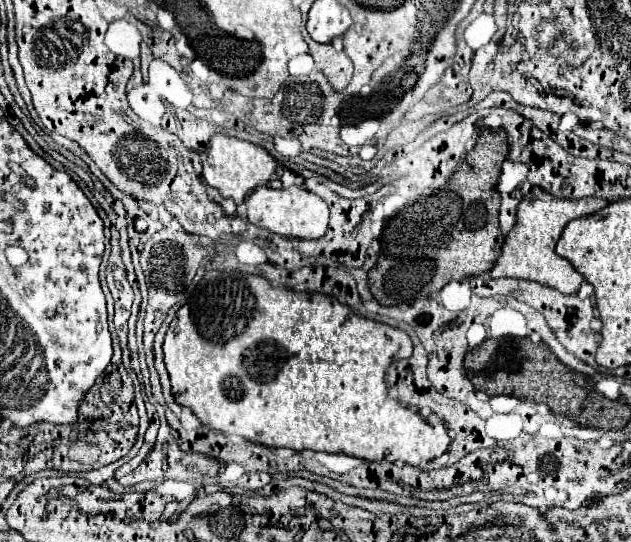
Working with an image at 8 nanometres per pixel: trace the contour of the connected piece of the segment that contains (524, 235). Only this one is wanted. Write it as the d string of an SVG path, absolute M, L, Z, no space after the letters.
M533 187L523 201L517 207L517 221L513 229L507 233L505 243L501 247L501 257L497 259L495 267L489 271L493 279L499 277L513 277L513 279L525 279L535 281L541 285L547 285L551 289L557 289L565 295L577 293L579 285L583 283L583 277L571 267L571 263L555 253L557 239L561 237L563 227L579 217L593 215L601 211L607 205L605 199L591 197L591 199L555 199L553 195L547 195L539 187Z

